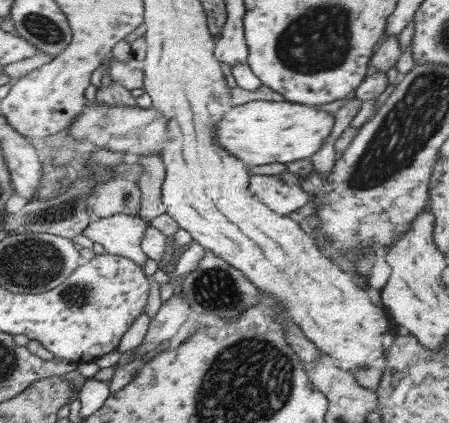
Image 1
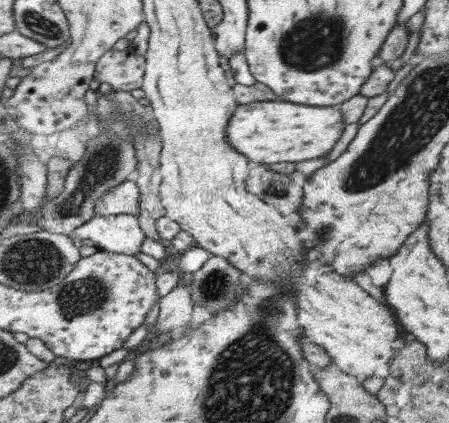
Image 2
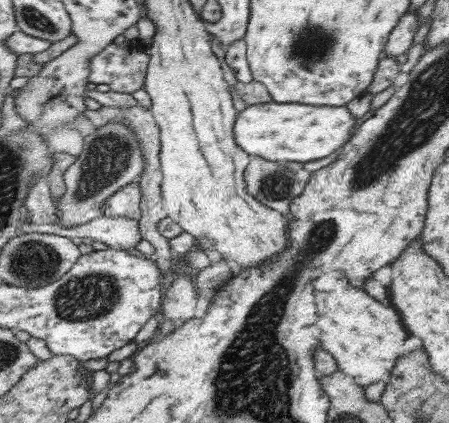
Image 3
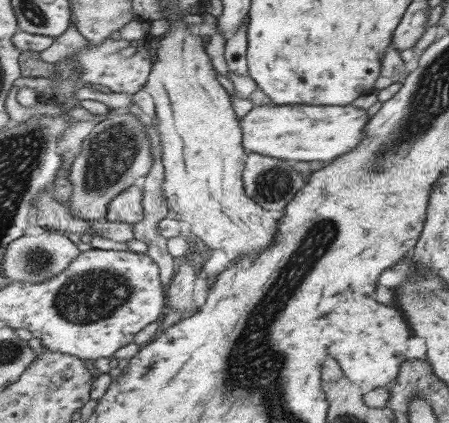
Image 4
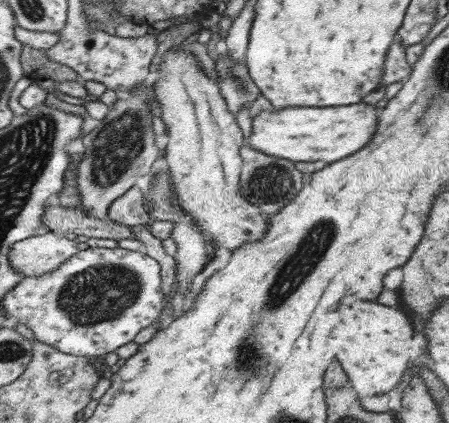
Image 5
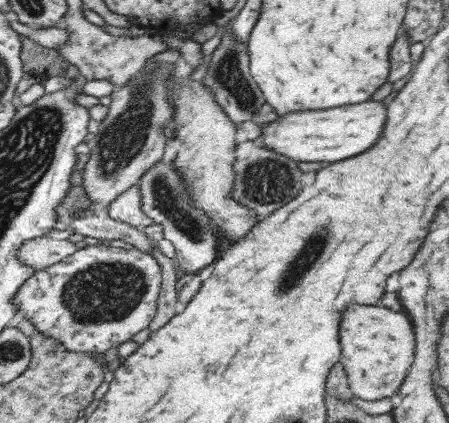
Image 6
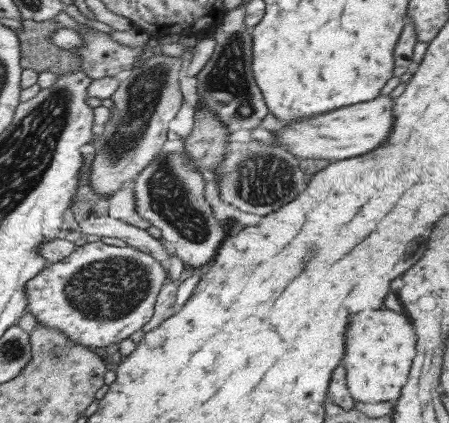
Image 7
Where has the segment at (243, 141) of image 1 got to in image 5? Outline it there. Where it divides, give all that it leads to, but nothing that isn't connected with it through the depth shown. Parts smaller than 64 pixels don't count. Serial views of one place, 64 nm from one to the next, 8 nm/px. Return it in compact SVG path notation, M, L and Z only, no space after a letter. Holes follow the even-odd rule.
M355 104L355 106L333 106L333 108L291 108L291 110L275 110L267 112L263 110L255 120L253 120L253 132L247 140L249 146L253 146L259 152L277 156L277 158L287 158L293 162L317 162L323 160L327 164L341 162L343 158L351 158L357 154L361 148L365 148L373 134L377 132L379 124L379 114L375 106L365 106L365 104Z

